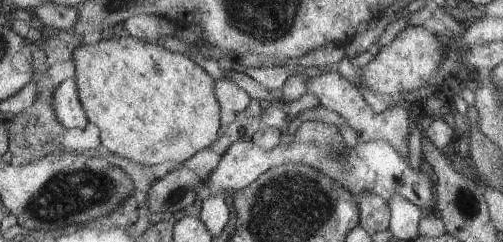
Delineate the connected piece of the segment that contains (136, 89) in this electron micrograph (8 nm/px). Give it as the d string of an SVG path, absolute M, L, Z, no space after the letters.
M125 32L124 37L104 39L96 45L78 46L73 51L72 60L80 101L89 121L99 129L101 145L109 152L144 166L156 166L162 162L182 165L219 138L222 131L221 105L215 94L215 80L183 53L171 52Z

